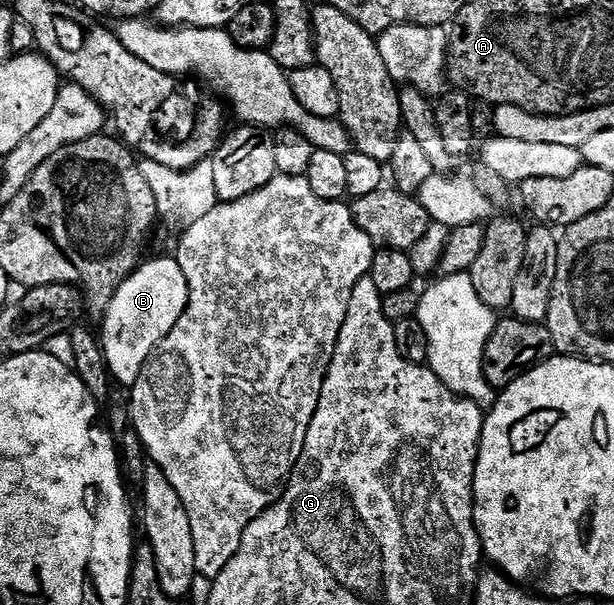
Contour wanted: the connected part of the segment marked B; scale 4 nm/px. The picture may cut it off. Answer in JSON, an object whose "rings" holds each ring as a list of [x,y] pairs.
{"rings":[[[163,256],[160,260],[150,260],[140,264],[138,268],[132,271],[128,280],[121,282],[117,294],[113,294],[113,302],[109,302],[106,312],[101,317],[103,353],[105,354],[107,369],[110,370],[112,381],[116,385],[130,386],[137,382],[141,370],[147,365],[156,346],[166,338],[169,330],[173,330],[173,326],[177,326],[181,314],[185,314],[187,309],[189,286],[185,282],[185,274],[181,270],[178,259],[171,257],[170,260],[169,257]]]}

